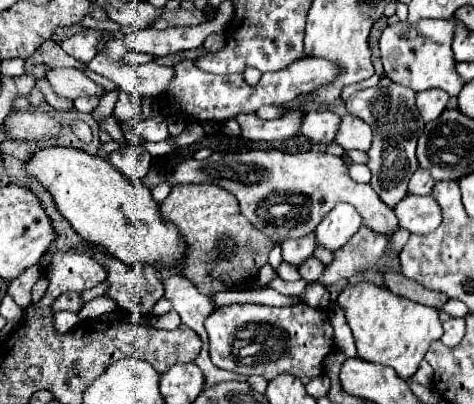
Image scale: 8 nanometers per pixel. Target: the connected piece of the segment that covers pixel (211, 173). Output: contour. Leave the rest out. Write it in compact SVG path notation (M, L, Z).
M251 150L251 152L215 152L205 160L185 160L167 176L171 184L191 184L191 182L213 182L229 192L233 192L241 204L241 212L247 220L255 224L257 230L267 234L273 242L283 242L287 238L301 238L315 232L317 224L327 216L327 212L339 204L347 202L357 208L363 218L363 226L391 236L399 230L395 212L381 202L371 184L357 184L347 172L347 164L341 156L327 152L301 152L287 154L281 150Z

